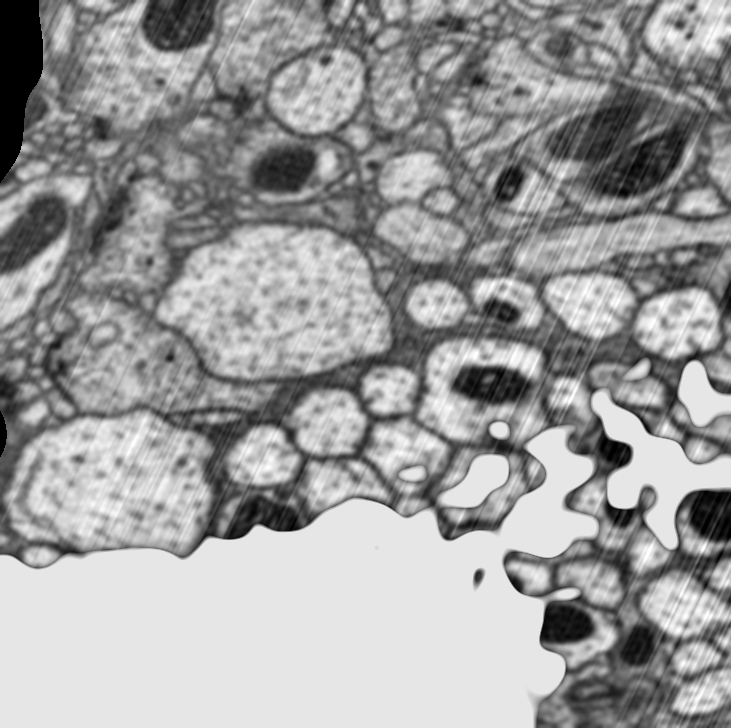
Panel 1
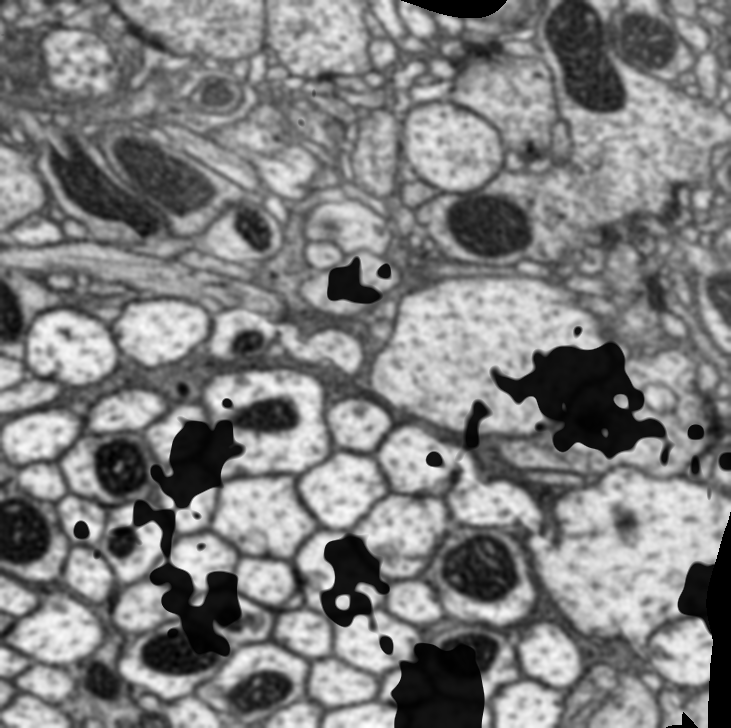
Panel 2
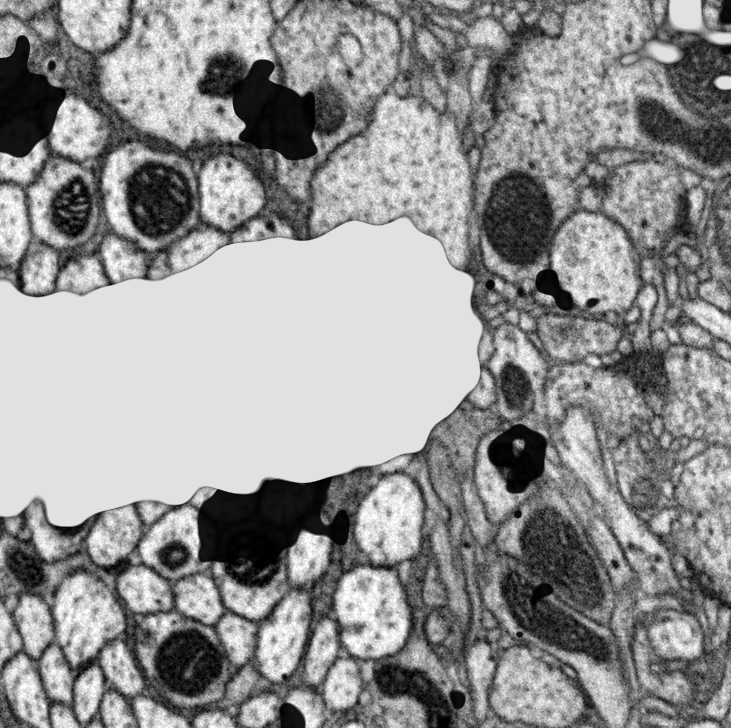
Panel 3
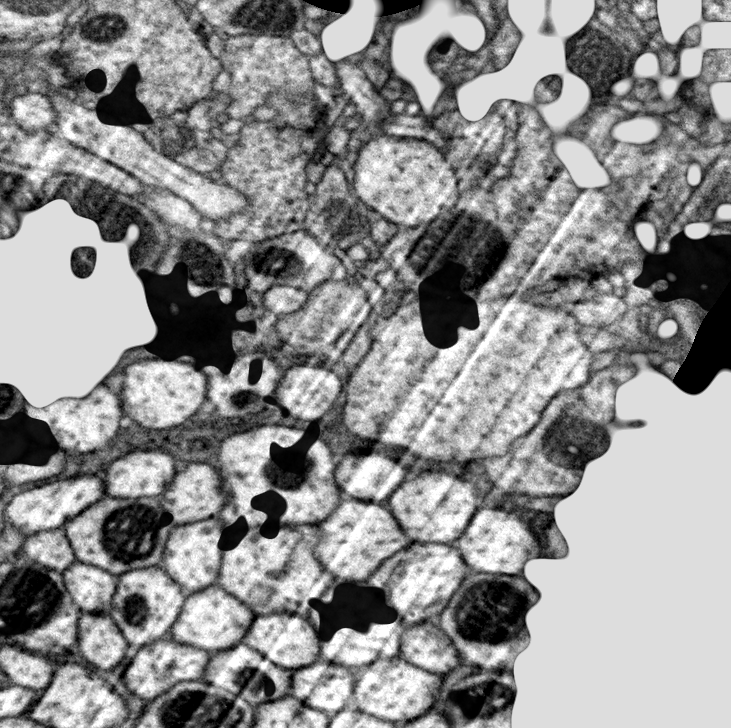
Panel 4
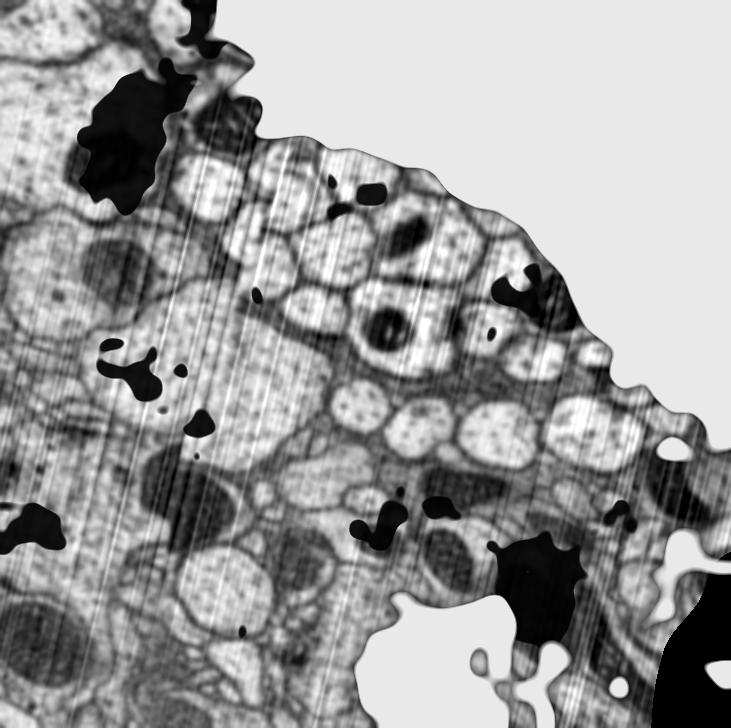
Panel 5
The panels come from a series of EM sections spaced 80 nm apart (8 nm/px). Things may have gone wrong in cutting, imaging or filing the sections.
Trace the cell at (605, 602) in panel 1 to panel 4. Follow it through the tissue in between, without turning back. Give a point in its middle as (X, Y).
(157, 668)

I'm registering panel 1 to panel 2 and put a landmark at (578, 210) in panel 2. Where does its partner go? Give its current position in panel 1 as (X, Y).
(191, 147)

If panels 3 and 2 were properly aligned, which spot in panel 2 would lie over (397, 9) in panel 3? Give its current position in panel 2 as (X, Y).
(699, 349)

